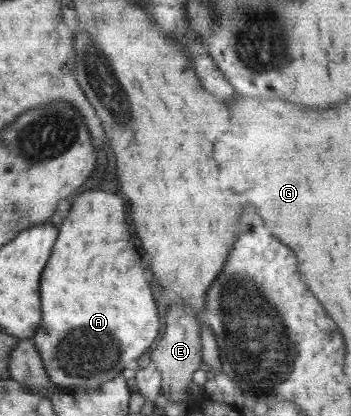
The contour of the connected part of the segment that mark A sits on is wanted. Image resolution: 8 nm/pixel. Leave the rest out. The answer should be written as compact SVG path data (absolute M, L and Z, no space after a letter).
M90 190L76 198L70 214L60 226L58 240L40 276L42 322L33 341L52 387L65 391L98 390L122 371L134 366L160 334L160 320L146 272L138 264L140 254L132 244L126 224L124 200L104 190Z

